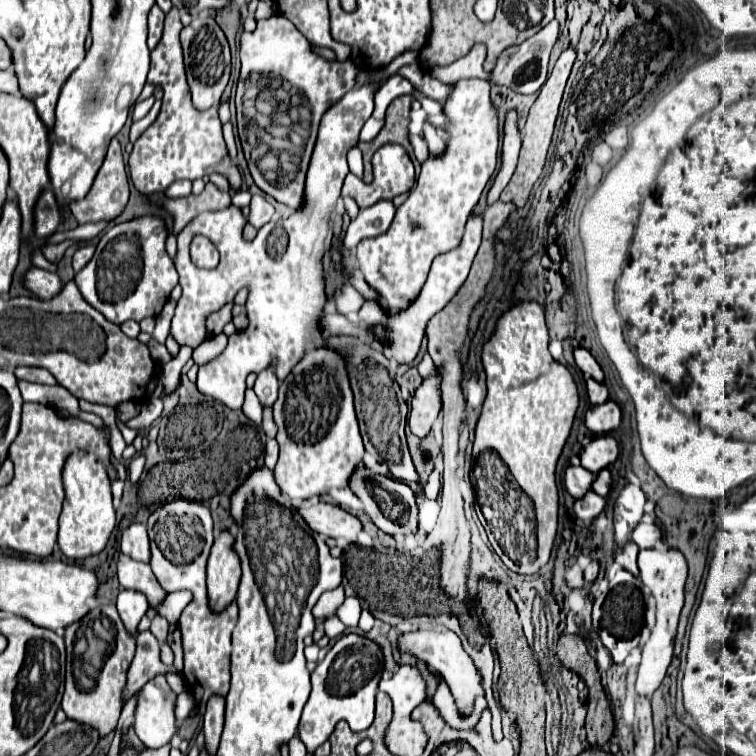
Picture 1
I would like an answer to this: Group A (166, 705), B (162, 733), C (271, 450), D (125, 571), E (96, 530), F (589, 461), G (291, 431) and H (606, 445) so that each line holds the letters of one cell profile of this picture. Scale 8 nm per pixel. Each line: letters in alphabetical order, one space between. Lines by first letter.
A B
C
D
E
F H
G

